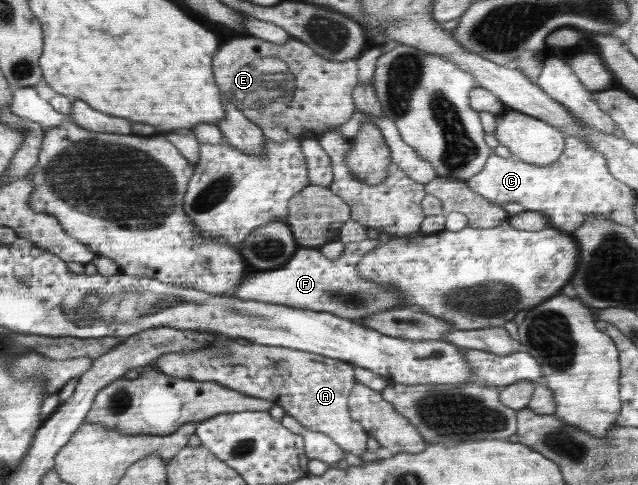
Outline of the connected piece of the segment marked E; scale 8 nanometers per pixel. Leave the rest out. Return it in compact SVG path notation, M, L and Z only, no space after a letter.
M241 34L218 45L211 64L223 102L236 105L243 116L262 130L264 138L274 142L282 142L288 138L300 141L317 139L320 128L338 128L354 116L352 96L354 88L359 84L358 57L336 62L315 54L312 48L300 39L288 39L287 43L279 45L254 35Z

